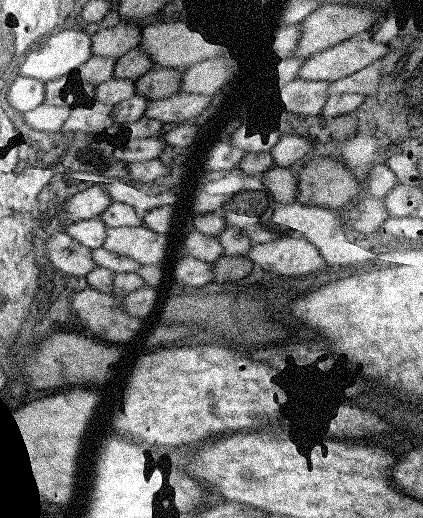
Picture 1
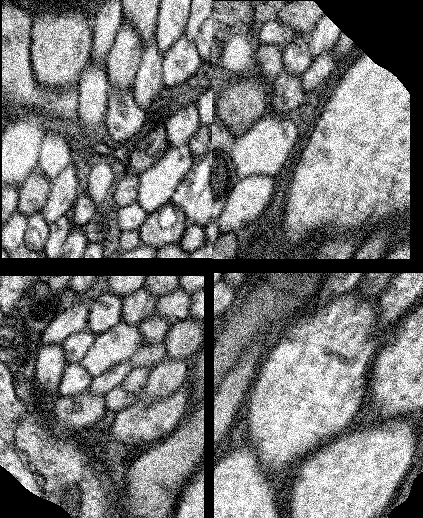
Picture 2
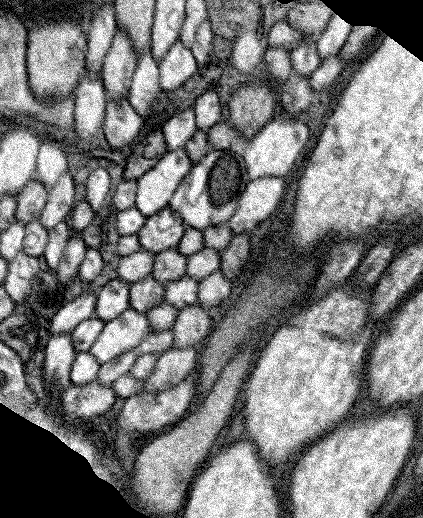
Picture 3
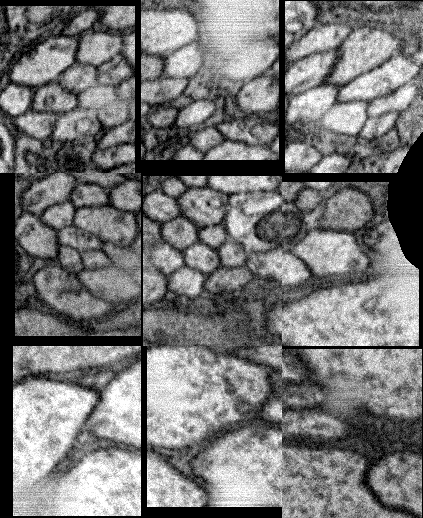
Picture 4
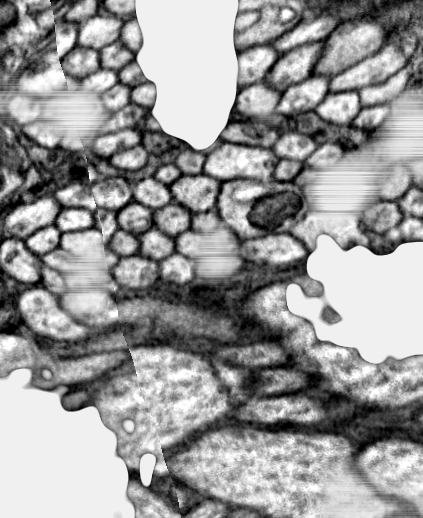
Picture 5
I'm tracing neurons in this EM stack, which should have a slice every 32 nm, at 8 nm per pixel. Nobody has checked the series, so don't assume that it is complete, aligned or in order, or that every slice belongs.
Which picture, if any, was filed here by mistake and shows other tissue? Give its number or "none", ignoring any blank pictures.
none

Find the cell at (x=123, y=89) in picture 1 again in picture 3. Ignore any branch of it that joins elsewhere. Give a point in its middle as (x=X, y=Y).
(x=11, y=240)

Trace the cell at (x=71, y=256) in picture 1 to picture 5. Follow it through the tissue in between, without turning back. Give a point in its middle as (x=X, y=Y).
(x=21, y=266)

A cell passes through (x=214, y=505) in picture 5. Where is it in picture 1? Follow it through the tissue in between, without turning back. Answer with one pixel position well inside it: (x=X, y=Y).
(x=237, y=517)

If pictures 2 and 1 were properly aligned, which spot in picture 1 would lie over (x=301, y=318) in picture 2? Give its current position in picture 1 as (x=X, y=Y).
(x=225, y=350)

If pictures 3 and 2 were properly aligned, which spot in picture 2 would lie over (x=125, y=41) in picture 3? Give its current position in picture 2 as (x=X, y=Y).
(x=130, y=38)

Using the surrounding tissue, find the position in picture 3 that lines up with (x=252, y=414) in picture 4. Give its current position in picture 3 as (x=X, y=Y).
(x=365, y=332)

